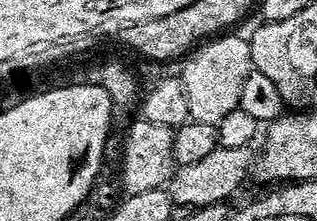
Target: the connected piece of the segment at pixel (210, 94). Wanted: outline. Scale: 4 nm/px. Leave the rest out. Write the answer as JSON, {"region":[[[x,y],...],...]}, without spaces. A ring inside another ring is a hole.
{"region":[[[223,33],[194,48],[182,62],[181,80],[186,92],[187,114],[196,123],[218,124],[231,110],[238,108],[243,78],[252,70],[251,45],[235,33]]]}

